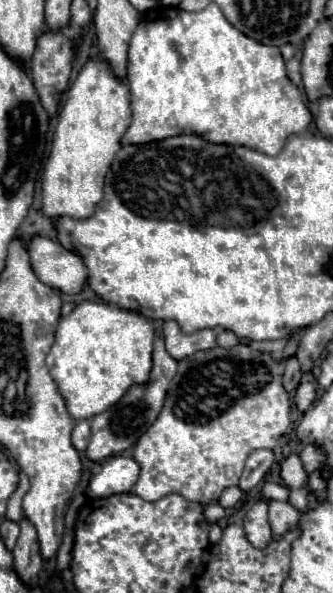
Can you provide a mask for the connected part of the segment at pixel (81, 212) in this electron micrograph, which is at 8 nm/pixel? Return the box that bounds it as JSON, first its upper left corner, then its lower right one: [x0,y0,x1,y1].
[42,61,130,219]

